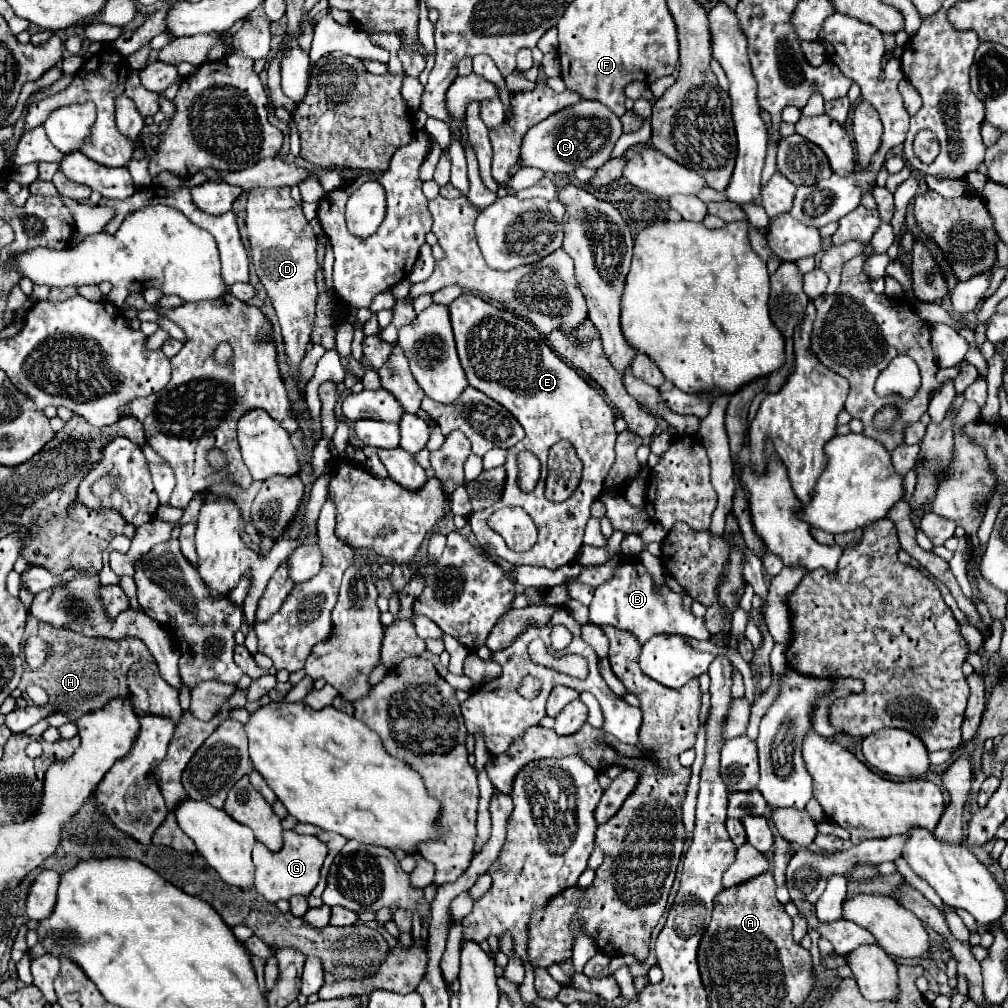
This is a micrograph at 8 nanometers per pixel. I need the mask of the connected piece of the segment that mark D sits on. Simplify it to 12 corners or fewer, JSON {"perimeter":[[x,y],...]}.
{"perimeter":[[288,187],[248,191],[246,233],[296,379],[316,239]]}

